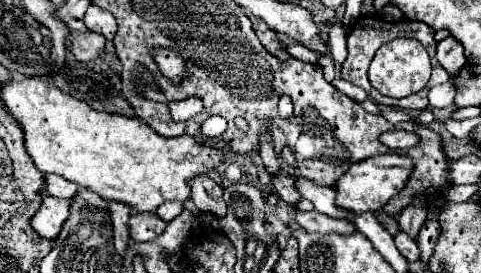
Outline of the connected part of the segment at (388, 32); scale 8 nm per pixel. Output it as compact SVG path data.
M362 16L358 18L358 22L352 26L352 32L348 34L348 58L344 60L342 64L342 78L348 80L348 82L354 82L356 86L362 86L368 96L372 100L376 100L378 104L384 104L384 106L398 106L400 110L426 110L428 108L428 90L420 90L418 94L410 94L408 98L388 98L388 96L382 96L378 90L372 88L372 84L368 82L368 66L376 54L376 50L384 44L384 42L390 42L394 38L416 38L424 44L424 48L428 50L430 54L430 60L432 60L432 76L430 76L430 82L426 88L432 88L432 86L438 86L438 84L444 84L450 80L450 74L438 64L438 60L434 58L434 52L436 52L436 40L434 40L434 30L424 24L424 22L414 22L414 20L400 20L400 22L388 22L388 20L382 20L382 16Z

